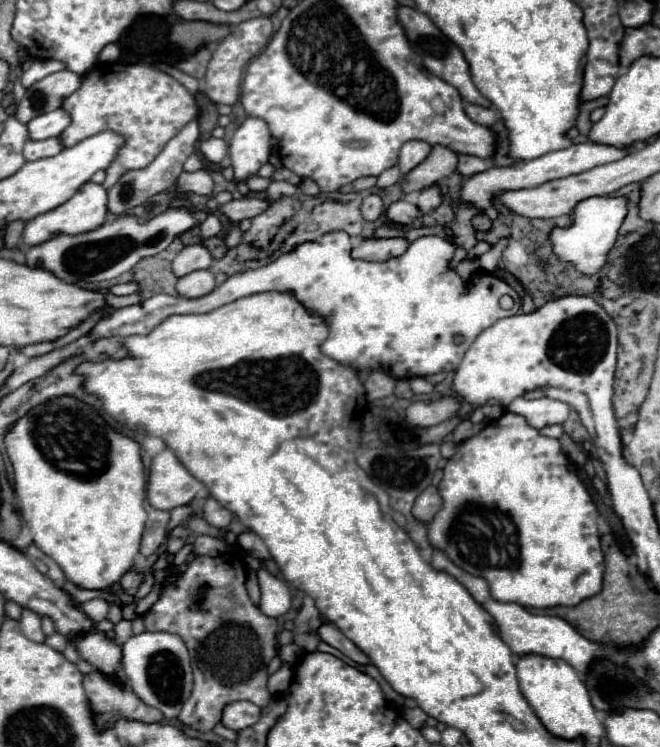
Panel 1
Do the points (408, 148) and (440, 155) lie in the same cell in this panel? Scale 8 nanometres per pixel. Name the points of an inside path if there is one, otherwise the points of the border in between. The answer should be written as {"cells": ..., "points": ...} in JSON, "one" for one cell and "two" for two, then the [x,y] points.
{"cells":"two","points":[[402,175],[408,174],[415,166],[423,162],[431,153],[432,147]]}

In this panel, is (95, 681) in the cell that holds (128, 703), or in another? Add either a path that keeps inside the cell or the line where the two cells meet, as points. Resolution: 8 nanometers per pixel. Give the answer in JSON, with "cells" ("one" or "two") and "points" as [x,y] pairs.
{"cells":"one","points":[[113,694]]}

